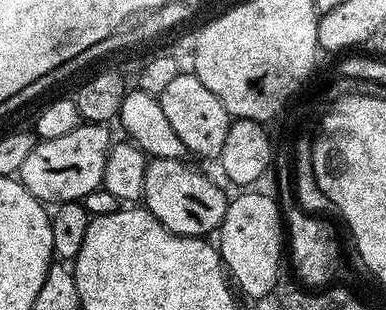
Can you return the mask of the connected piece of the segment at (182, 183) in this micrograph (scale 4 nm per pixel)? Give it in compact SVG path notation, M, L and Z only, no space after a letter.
M153 157L149 160L146 169L146 183L142 198L143 208L158 219L171 233L177 233L180 237L203 237L215 234L220 228L222 219L228 210L229 194L224 194L206 174L192 165L187 165L187 160L179 157Z

